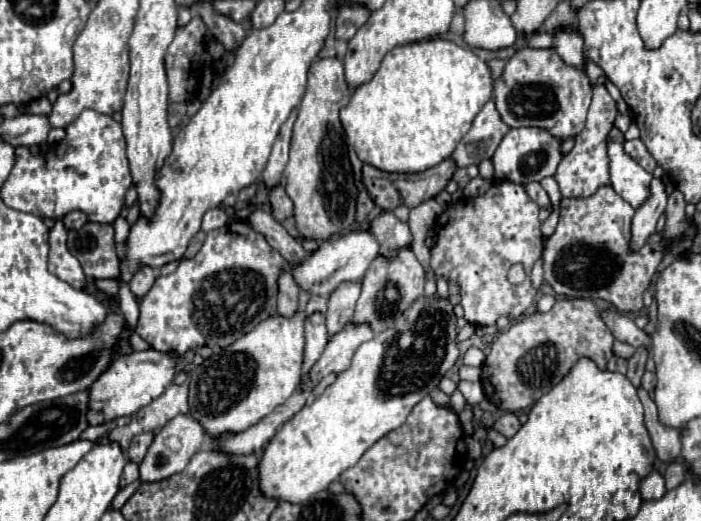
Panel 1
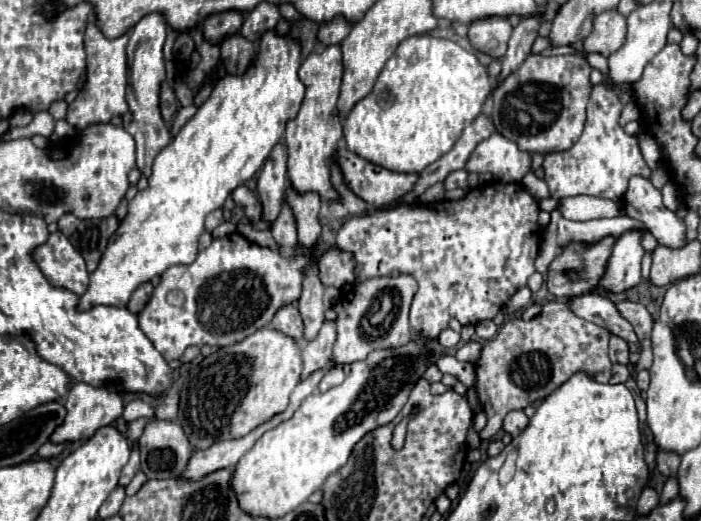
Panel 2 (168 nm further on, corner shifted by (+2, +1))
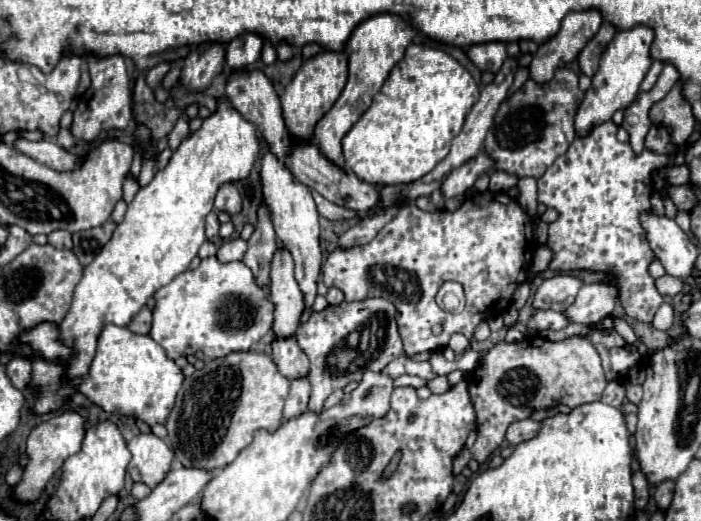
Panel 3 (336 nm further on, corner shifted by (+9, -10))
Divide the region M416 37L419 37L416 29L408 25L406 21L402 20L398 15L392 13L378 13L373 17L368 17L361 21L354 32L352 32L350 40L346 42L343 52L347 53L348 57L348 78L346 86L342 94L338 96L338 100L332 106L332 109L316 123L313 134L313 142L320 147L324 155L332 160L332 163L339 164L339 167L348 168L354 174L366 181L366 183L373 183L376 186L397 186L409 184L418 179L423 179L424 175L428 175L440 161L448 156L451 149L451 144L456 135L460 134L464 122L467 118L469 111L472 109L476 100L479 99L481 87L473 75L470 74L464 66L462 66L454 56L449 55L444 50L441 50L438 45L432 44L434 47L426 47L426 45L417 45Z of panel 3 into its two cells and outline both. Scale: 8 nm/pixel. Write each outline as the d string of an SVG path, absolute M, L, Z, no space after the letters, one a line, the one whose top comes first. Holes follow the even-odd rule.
M378 13L373 17L368 17L361 21L350 40L346 42L343 52L348 57L348 78L342 94L332 106L332 109L316 123L313 134L313 142L320 147L324 155L332 160L332 163L339 164L339 167L345 168L345 160L342 150L342 138L350 131L352 125L360 119L370 107L373 95L382 87L388 77L392 67L402 59L404 52L413 41L419 37L416 29L408 25L398 15L392 13Z
M413 41L408 46L402 59L392 67L382 87L373 95L370 107L342 138L345 168L366 183L379 187L397 186L423 179L448 156L452 141L460 134L469 111L479 99L479 83L454 56L441 50L438 45L426 47L417 43Z

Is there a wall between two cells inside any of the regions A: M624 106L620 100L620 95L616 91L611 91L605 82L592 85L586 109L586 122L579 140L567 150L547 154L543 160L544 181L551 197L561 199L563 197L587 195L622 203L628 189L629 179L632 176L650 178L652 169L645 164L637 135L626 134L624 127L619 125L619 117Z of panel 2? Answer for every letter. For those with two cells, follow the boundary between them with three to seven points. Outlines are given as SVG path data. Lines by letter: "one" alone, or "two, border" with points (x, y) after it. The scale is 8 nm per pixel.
A: one

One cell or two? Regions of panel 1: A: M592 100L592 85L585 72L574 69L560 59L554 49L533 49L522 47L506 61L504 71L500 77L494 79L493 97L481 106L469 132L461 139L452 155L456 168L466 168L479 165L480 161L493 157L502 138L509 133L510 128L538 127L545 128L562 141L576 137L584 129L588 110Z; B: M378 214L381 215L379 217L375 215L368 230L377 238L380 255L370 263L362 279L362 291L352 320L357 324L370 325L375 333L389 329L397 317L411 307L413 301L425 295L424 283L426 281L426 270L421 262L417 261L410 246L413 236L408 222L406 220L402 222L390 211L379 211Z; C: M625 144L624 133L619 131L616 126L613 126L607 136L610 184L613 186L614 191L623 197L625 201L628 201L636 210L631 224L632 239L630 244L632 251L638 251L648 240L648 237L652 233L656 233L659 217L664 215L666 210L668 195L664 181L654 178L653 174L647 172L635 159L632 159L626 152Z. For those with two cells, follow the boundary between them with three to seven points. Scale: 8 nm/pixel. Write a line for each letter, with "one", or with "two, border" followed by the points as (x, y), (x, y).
A: two, border (492, 97), (496, 111), (509, 128)
B: two, border (409, 246), (401, 246), (392, 255), (380, 254)
C: two, border (653, 177), (649, 184), (647, 198), (635, 209)

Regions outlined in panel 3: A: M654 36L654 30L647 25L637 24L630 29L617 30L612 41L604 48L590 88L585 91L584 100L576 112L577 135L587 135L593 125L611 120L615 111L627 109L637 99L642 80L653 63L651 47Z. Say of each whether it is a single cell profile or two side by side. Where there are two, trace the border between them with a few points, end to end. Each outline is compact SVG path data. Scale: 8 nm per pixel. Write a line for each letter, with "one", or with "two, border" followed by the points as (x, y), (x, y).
A: one

